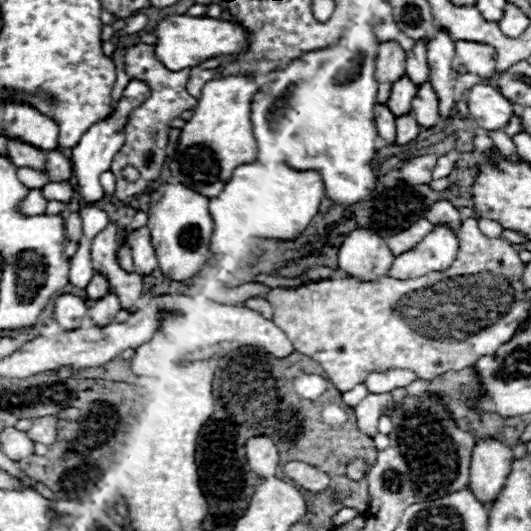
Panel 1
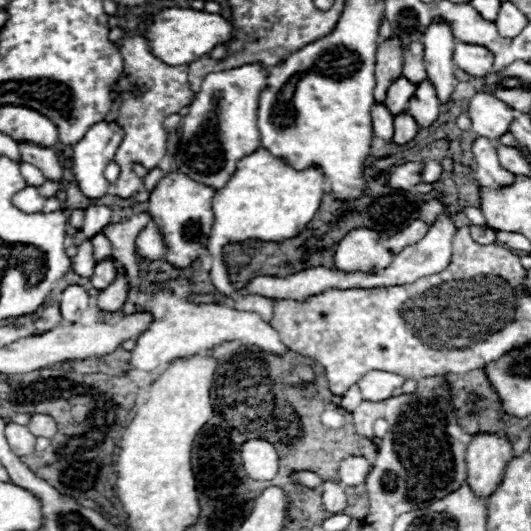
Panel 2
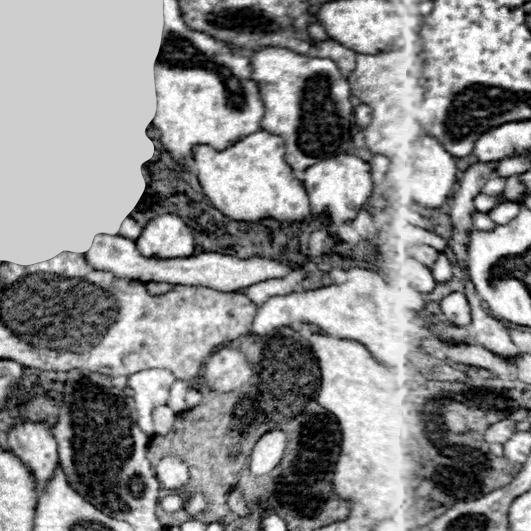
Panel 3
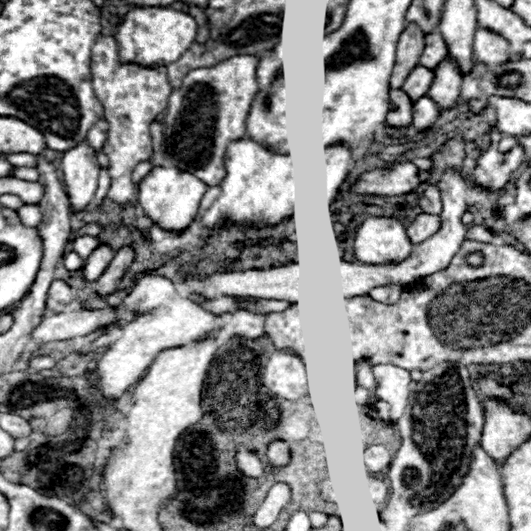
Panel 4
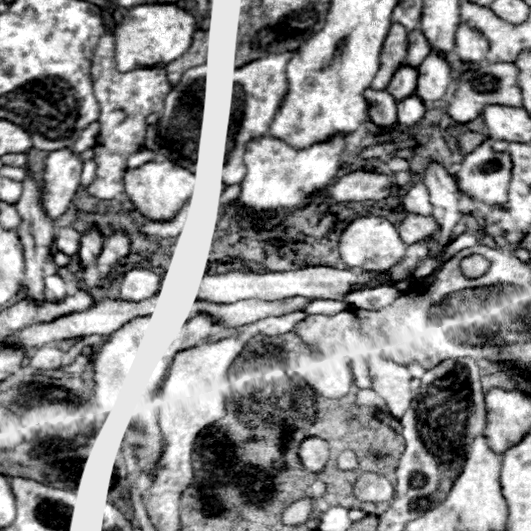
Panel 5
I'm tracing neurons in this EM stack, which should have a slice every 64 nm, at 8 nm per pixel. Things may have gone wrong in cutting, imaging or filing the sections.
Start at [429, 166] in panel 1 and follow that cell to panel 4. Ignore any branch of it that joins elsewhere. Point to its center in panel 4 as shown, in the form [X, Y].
[404, 178]

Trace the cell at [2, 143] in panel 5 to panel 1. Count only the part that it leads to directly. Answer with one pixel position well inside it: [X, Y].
[21, 121]

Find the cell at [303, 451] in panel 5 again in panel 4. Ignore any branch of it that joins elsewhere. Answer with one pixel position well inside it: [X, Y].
[279, 453]

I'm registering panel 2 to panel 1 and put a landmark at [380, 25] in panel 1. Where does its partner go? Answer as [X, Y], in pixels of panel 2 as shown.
[378, 31]

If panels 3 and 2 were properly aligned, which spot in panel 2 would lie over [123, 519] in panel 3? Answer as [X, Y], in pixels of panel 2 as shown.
[403, 512]

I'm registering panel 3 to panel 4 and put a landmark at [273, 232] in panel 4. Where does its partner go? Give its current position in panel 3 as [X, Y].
[235, 217]

